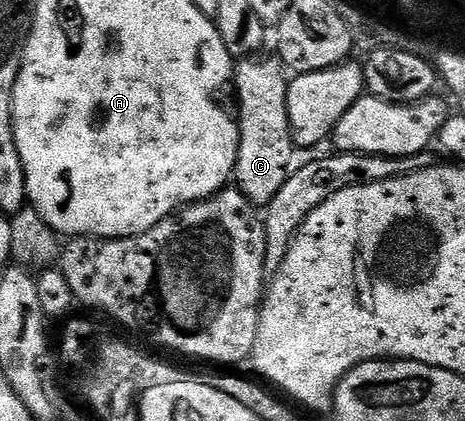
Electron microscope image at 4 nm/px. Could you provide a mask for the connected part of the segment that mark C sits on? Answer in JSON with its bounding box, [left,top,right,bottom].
[234,56,294,208]

